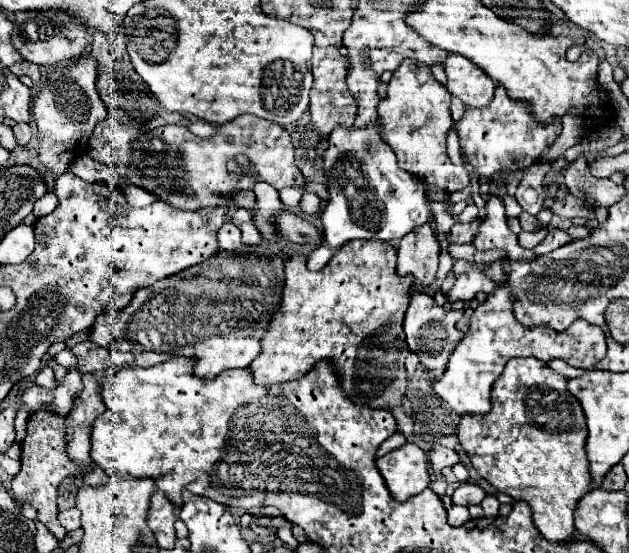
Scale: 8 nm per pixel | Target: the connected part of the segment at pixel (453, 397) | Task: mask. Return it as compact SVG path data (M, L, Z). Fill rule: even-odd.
M503 285L473 311L471 327L465 339L453 351L445 375L433 383L433 391L447 401L457 415L485 415L491 409L491 385L511 357L535 357L541 361L563 359L571 367L591 369L605 357L605 351L607 343L603 331L585 320L573 322L565 333L557 333L545 325L531 329L521 327L511 311L509 287Z

